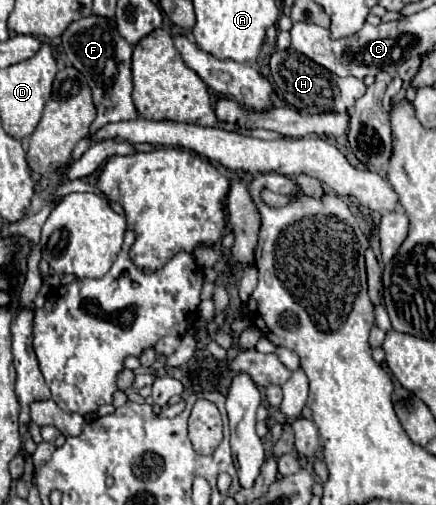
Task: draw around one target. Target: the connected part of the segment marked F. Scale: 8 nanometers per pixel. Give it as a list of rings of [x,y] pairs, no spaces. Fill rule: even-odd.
[[[89,16],[89,18],[77,20],[75,24],[69,24],[69,28],[61,36],[61,46],[69,62],[85,76],[93,92],[93,104],[97,108],[97,118],[93,120],[91,130],[89,130],[91,134],[87,134],[71,154],[71,160],[77,160],[93,144],[95,132],[101,130],[105,124],[137,118],[137,108],[131,98],[131,92],[133,92],[131,52],[133,48],[119,36],[115,28],[115,20],[101,18],[101,16]]]

